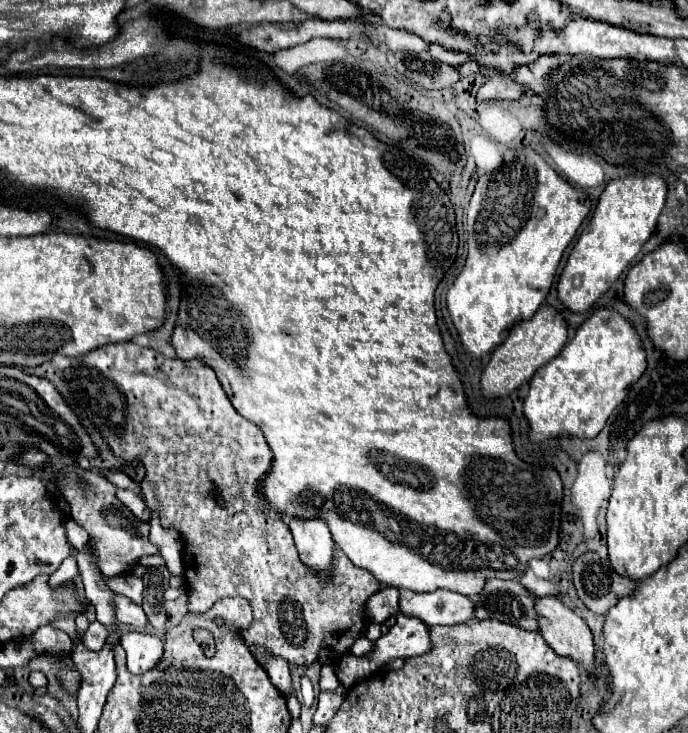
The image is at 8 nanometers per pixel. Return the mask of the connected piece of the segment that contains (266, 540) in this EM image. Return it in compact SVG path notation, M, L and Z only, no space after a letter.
M124 342L124 344L108 344L100 350L94 350L94 352L88 352L86 356L80 356L76 358L76 364L68 370L64 370L64 376L74 392L74 406L104 434L106 442L110 444L112 452L118 456L118 458L124 458L124 460L134 460L138 458L144 468L146 468L146 476L142 480L142 494L144 494L144 502L148 504L150 510L158 510L160 518L162 518L162 526L168 528L168 526L174 526L180 534L182 534L182 540L184 540L184 554L188 558L184 558L184 574L186 574L186 582L188 582L188 596L190 596L190 602L188 602L188 608L192 612L208 612L218 600L222 598L234 598L234 596L240 596L240 598L246 598L250 602L250 608L252 608L252 614L254 614L254 620L252 620L252 626L244 632L244 640L250 644L250 646L260 646L264 650L268 650L272 656L278 656L278 658L284 658L286 662L290 664L298 664L298 666L310 666L312 662L318 660L318 654L322 650L328 650L330 656L334 656L334 660L340 660L344 654L350 652L352 644L356 638L364 636L366 634L366 624L364 622L364 612L366 612L366 600L376 594L380 590L380 582L368 572L368 570L362 570L358 566L354 566L348 556L344 556L344 552L334 546L334 554L332 554L332 566L330 566L330 576L328 576L328 582L316 574L312 568L308 568L300 556L298 556L298 550L294 546L294 540L292 540L292 534L290 534L290 528L282 522L280 516L274 516L270 518L266 514L266 510L262 508L264 506L264 500L262 500L262 480L264 476L270 472L270 466L272 466L272 452L270 452L270 446L266 444L264 440L264 434L262 430L252 424L250 420L242 418L234 406L230 404L228 396L224 394L216 374L212 372L210 366L206 366L204 362L200 360L180 360L180 358L166 358L162 356L160 352L152 350L152 348L144 348L144 346L138 346L134 342Z

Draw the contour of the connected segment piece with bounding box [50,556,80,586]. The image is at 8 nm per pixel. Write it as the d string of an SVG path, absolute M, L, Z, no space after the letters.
M68 556L68 560L64 560L64 562L60 564L60 568L50 576L50 584L56 586L56 584L64 582L66 578L76 578L78 572L80 572L80 570L78 570L78 564L76 564L76 558L74 558L74 556Z

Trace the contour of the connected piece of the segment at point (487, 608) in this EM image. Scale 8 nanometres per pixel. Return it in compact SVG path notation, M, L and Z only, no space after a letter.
M488 580L484 592L474 596L476 618L494 618L524 630L538 630L536 596L516 580Z

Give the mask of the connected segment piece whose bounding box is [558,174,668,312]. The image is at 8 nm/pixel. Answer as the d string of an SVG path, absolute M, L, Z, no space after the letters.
M656 174L614 178L606 184L598 206L574 244L558 282L558 296L574 312L586 312L614 284L650 238L664 208L668 182Z

